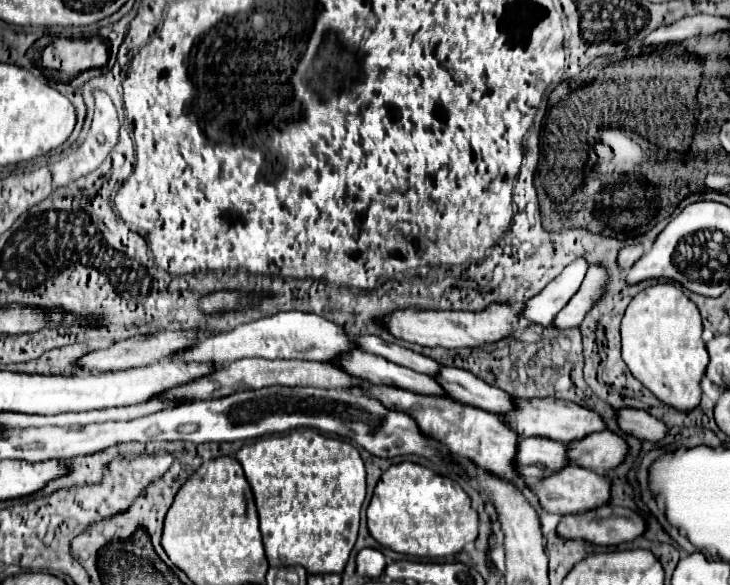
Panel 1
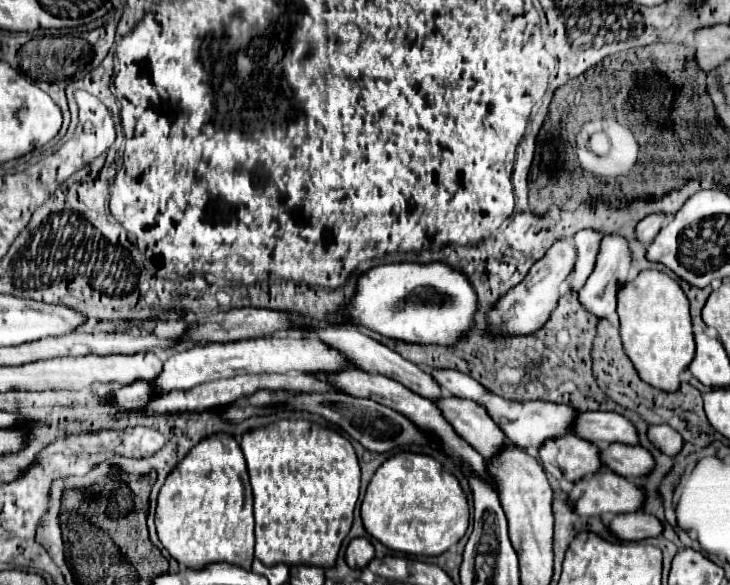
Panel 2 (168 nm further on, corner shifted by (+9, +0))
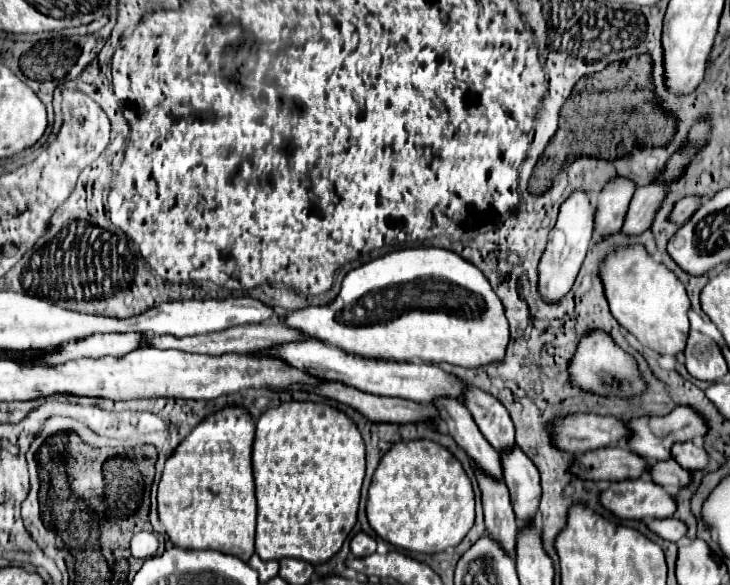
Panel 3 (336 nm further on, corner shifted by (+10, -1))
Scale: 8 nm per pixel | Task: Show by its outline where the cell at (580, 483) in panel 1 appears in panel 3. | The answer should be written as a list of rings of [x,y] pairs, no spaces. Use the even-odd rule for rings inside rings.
[[[645,475],[641,479],[623,479],[611,483],[607,489],[599,493],[599,503],[605,511],[613,513],[619,519],[663,519],[675,513],[673,497]]]

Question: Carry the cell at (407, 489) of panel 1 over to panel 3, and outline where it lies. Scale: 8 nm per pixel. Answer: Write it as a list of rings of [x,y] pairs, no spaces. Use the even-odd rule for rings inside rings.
[[[435,441],[393,445],[381,459],[367,497],[371,529],[387,543],[413,553],[441,553],[457,547],[475,521],[475,495],[461,463]]]

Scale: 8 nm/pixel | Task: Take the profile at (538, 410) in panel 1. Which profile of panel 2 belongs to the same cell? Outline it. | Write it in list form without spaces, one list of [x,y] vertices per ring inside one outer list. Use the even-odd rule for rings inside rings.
[[[582,412],[574,430],[578,430],[580,438],[598,442],[598,446],[608,446],[614,442],[640,446],[636,426],[616,412]]]

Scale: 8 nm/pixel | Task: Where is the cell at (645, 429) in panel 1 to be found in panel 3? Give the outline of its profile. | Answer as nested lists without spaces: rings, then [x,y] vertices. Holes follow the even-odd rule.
[[[693,441],[677,443],[677,447],[673,447],[671,457],[685,469],[701,469],[707,463],[707,455],[705,455],[703,447],[695,445]]]

